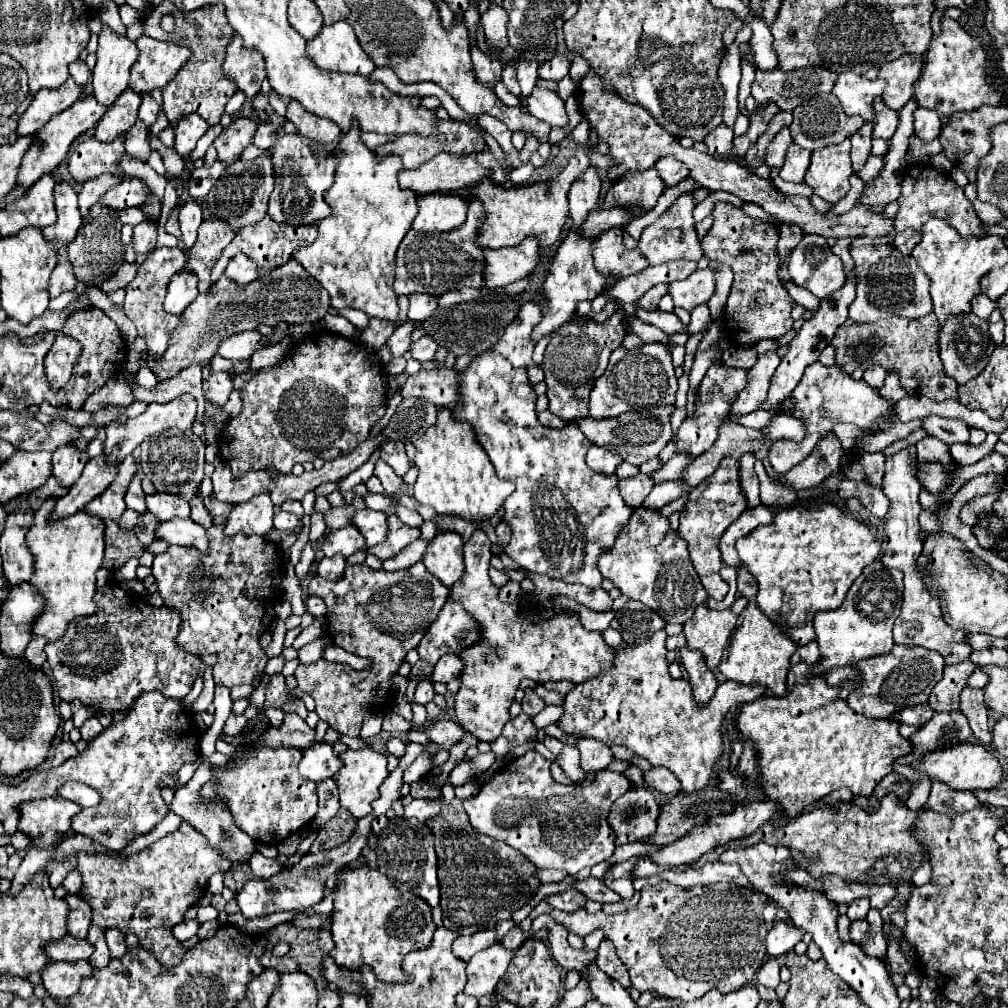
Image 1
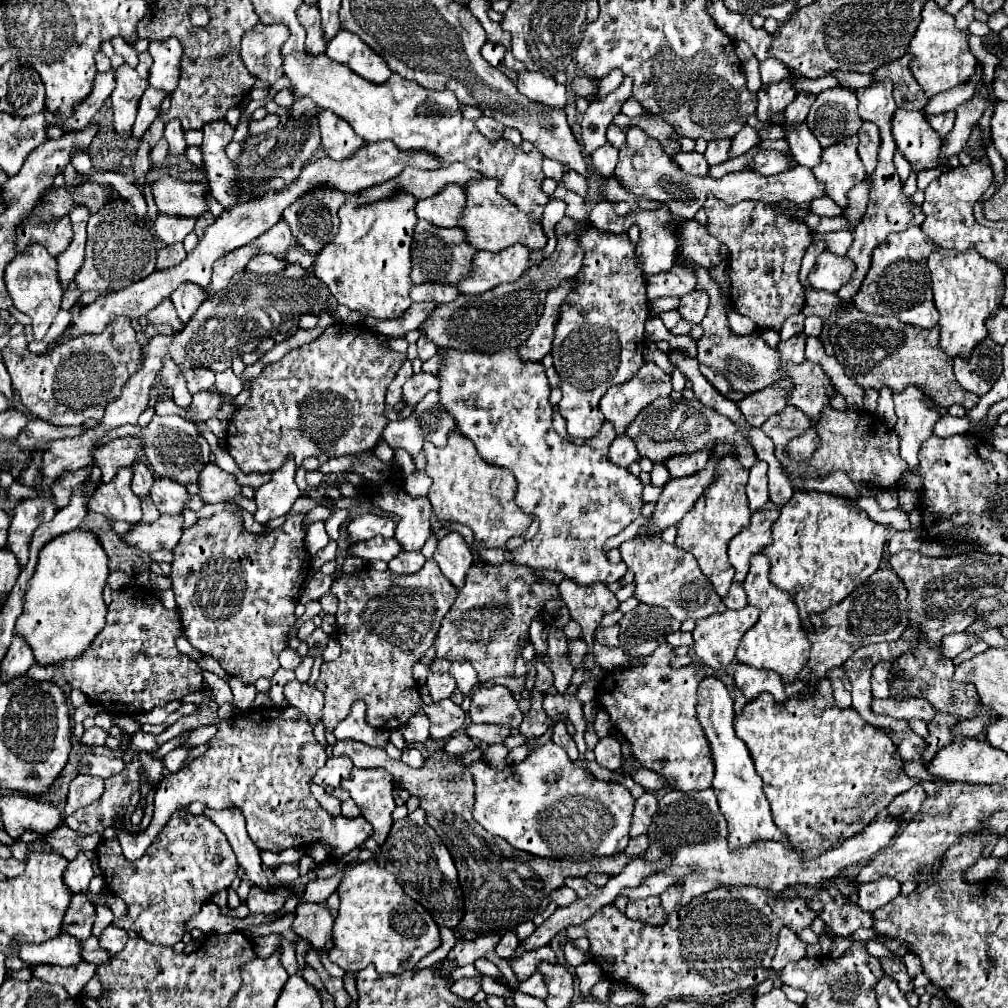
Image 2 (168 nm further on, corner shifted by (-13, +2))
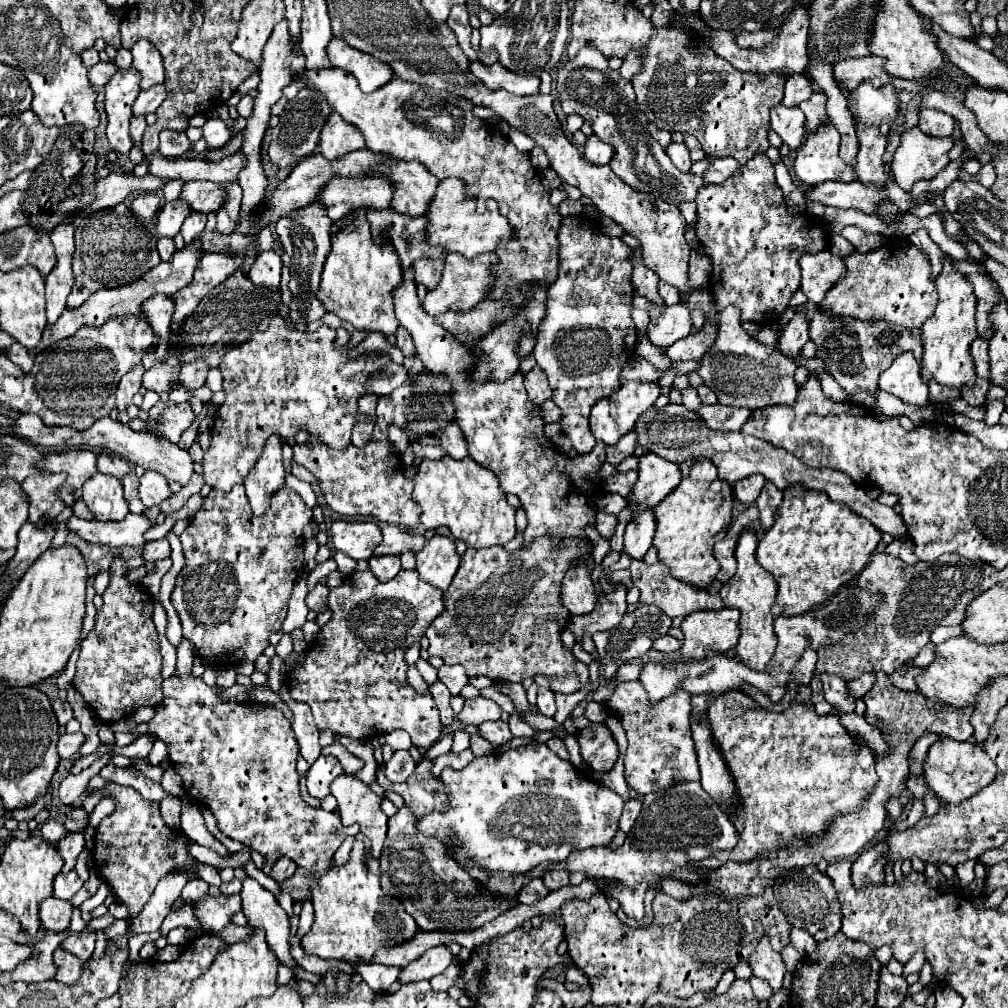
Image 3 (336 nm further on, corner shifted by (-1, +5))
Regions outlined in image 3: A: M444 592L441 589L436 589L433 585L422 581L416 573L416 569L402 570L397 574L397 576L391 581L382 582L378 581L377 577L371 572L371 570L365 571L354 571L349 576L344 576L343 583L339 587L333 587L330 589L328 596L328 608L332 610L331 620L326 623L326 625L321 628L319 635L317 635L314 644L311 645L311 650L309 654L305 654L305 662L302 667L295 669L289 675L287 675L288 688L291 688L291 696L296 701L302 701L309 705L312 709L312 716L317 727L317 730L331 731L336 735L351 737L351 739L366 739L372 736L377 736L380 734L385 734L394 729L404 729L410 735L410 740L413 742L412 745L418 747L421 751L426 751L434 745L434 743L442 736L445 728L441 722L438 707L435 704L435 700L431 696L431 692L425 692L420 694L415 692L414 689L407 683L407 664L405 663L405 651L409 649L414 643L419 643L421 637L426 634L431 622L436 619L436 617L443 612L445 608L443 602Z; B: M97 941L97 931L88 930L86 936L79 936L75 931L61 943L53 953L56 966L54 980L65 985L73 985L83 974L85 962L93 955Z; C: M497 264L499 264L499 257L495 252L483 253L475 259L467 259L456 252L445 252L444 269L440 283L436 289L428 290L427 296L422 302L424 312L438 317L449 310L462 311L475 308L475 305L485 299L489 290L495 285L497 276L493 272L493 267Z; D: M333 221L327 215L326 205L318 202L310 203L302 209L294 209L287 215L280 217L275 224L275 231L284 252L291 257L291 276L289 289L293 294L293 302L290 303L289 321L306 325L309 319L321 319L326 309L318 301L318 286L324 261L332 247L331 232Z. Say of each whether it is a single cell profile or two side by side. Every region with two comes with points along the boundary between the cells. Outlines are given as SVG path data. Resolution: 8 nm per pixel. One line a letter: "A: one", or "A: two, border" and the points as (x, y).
A: one
B: two, border (59, 947), (72, 952), (84, 962)
C: one
D: one

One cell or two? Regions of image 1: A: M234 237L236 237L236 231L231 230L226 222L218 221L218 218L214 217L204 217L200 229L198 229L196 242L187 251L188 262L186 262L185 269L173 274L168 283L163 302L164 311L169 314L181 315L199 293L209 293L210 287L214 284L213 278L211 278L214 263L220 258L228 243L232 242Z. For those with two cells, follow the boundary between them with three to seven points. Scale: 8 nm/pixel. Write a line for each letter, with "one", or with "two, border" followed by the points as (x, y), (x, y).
A: two, border (185, 269), (188, 269), (197, 278), (197, 289), (199, 292)

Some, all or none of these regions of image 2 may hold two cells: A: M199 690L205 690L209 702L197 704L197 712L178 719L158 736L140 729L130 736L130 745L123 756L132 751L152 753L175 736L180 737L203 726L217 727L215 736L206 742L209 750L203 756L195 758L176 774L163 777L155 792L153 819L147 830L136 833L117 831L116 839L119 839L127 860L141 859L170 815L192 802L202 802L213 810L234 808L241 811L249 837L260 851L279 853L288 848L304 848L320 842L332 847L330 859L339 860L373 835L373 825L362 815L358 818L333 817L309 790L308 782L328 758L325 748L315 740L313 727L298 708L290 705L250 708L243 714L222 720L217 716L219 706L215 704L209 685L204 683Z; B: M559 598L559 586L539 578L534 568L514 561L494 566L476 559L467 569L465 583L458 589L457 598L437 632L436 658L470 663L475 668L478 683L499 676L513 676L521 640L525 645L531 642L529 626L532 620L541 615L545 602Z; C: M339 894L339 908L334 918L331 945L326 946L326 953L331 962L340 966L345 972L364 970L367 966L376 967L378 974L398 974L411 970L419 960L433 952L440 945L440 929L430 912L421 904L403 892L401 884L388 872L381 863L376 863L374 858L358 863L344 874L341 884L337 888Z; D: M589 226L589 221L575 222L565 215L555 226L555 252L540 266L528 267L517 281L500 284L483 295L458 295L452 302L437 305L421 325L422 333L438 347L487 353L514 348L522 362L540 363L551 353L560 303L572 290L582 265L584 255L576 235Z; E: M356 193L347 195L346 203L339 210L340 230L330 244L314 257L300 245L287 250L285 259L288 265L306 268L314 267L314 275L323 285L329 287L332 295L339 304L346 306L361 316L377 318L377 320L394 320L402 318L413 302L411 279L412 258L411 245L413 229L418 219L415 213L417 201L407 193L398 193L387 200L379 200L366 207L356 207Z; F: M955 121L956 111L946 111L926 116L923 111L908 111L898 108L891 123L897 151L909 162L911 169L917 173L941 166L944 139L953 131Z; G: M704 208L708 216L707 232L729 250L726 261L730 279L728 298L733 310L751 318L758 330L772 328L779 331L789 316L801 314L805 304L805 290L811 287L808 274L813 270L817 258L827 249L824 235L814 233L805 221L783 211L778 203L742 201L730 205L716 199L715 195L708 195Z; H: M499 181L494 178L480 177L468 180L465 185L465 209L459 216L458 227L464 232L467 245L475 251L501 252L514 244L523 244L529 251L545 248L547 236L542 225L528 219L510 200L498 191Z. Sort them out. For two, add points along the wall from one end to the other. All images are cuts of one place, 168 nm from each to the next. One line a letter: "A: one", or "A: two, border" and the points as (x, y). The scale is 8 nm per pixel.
A: one
B: one
C: one
D: two, border (574, 278), (568, 278), (545, 295), (542, 313), (527, 337), (515, 348)
E: one
F: two, border (926, 116), (928, 123), (944, 138)
G: two, border (814, 233), (812, 235), (813, 239), (800, 258), (798, 267), (798, 281), (806, 288)
H: one

